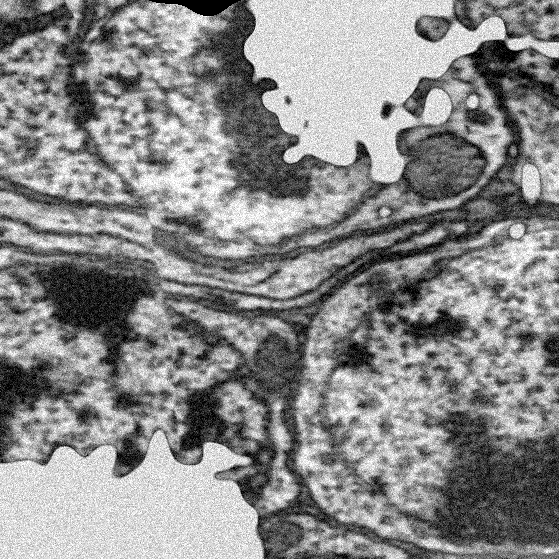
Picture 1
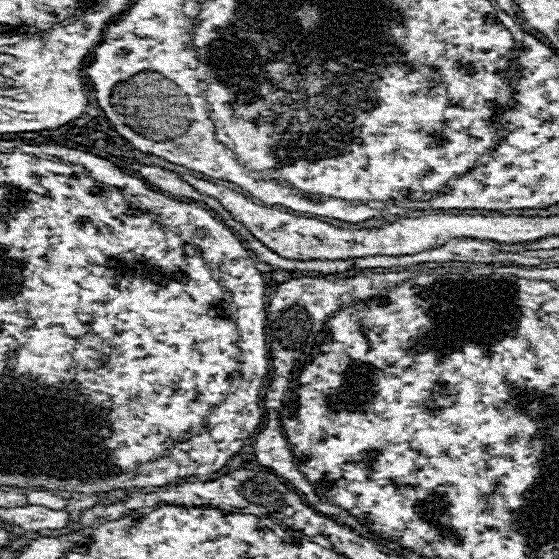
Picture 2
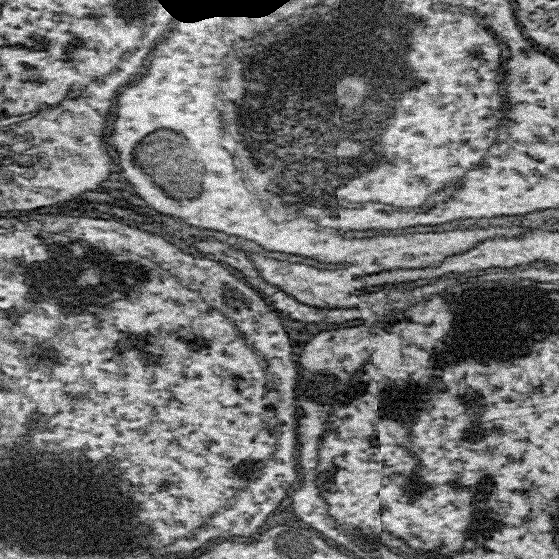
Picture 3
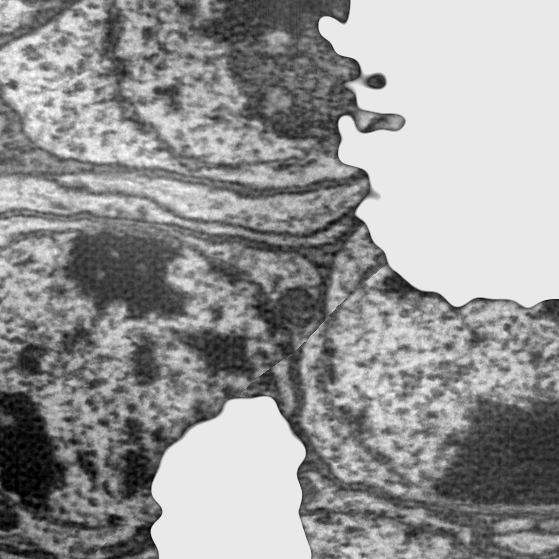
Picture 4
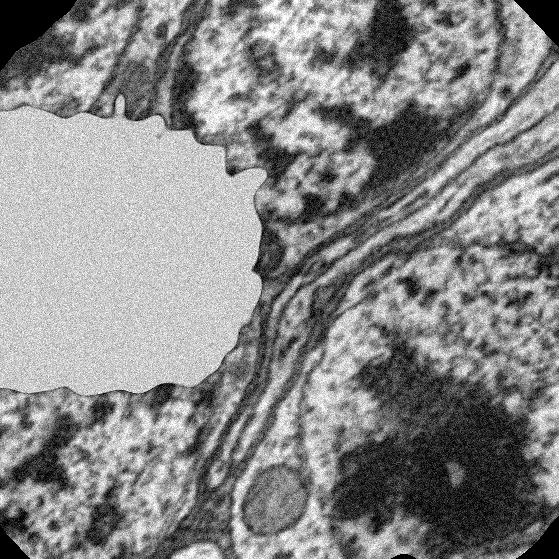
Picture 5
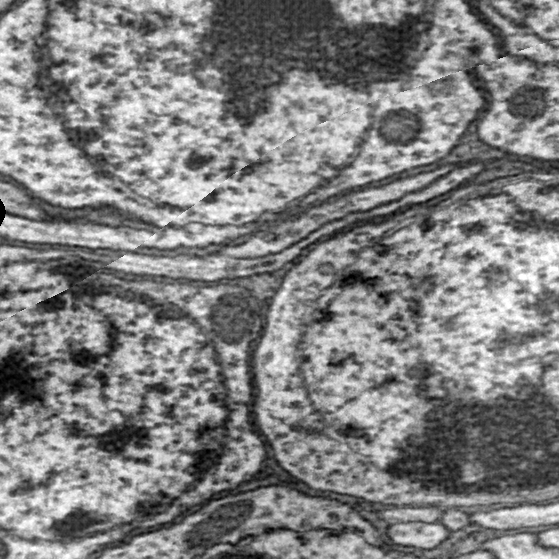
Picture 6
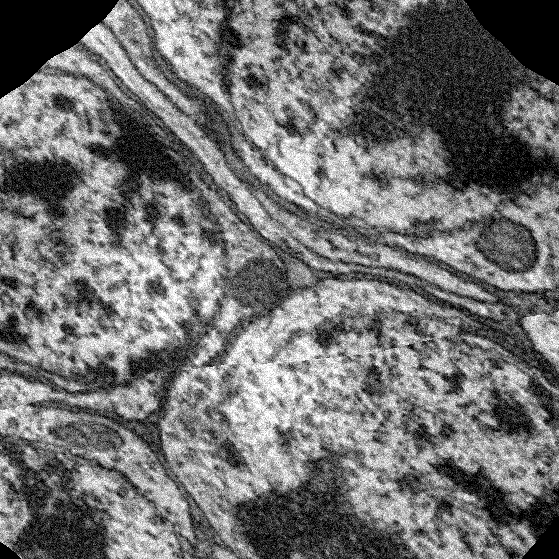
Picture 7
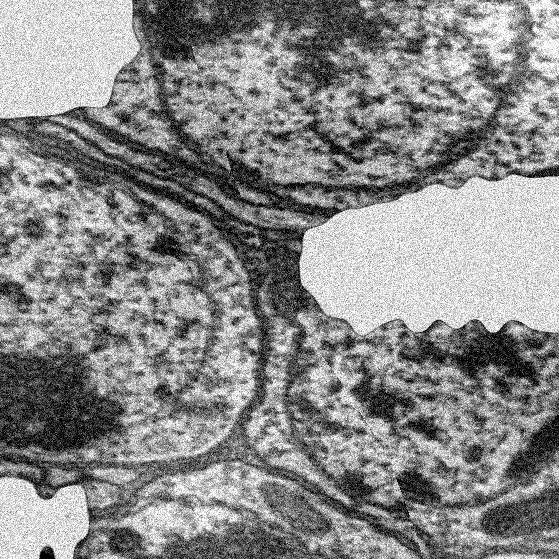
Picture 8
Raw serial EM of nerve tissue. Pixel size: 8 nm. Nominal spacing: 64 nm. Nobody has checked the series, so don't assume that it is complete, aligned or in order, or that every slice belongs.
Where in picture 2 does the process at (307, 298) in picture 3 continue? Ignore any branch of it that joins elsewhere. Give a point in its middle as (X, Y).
(298, 239)

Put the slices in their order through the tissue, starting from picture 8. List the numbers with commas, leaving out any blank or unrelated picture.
8, 6, 7, 5, 1, 2, 4, 3

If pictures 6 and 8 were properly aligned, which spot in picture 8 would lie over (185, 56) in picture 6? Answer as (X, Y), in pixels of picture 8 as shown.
(375, 32)

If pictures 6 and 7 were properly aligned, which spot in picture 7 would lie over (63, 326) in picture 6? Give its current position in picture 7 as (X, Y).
(121, 174)

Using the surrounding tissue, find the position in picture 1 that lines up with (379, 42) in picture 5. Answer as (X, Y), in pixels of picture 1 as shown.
(34, 386)

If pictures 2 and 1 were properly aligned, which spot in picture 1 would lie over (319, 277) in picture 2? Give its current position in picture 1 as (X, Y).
(255, 312)

